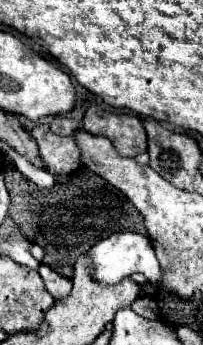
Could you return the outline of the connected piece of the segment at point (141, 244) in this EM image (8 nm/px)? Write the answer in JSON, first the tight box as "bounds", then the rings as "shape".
{"bounds":[90,233,160,279],"shape":[[[114,233],[110,237],[106,237],[104,241],[96,243],[90,249],[90,257],[94,261],[94,277],[100,279],[124,279],[130,277],[132,273],[142,273],[144,277],[158,277],[160,275],[160,265],[158,259],[154,255],[154,249],[150,245],[150,239],[146,235],[138,235],[138,233]]]}

